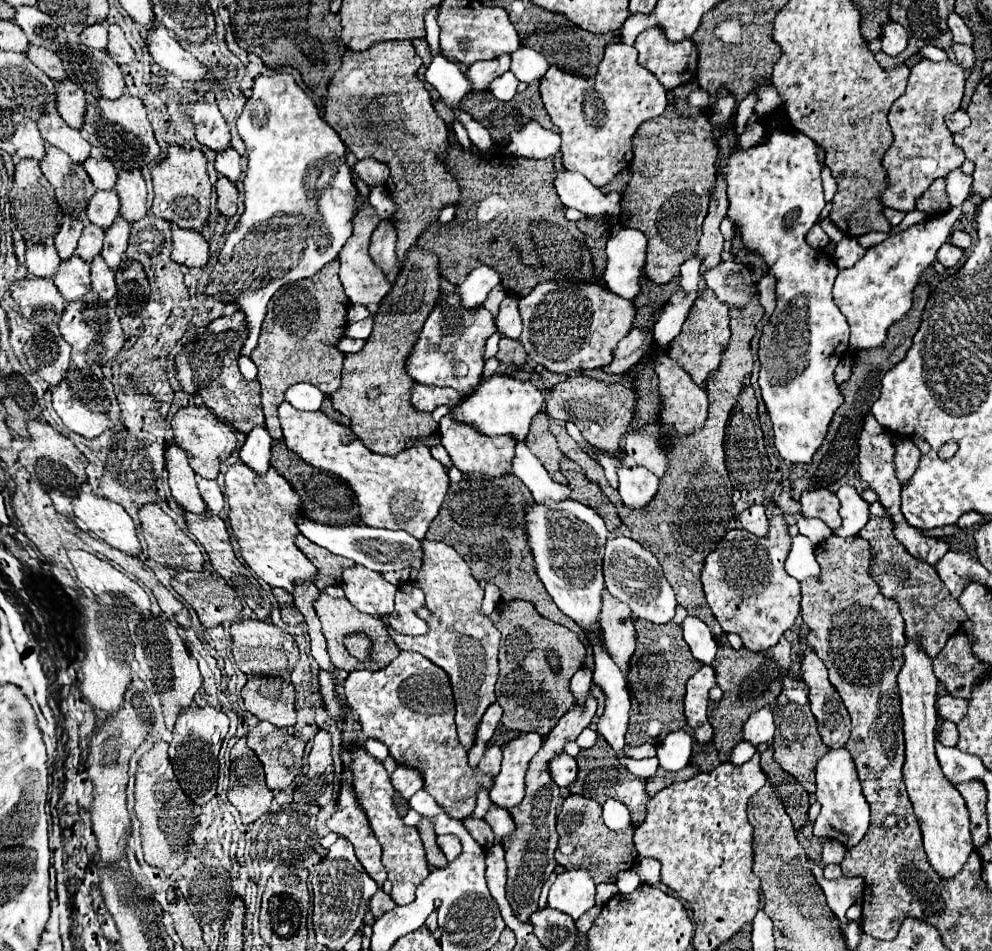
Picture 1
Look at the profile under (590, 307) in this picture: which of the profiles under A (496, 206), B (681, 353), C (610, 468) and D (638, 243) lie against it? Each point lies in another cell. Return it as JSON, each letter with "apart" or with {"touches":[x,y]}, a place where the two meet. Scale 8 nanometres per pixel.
{"A":{"touches":[555,280]},"B":"apart","C":"apart","D":{"touches":[614,293]}}

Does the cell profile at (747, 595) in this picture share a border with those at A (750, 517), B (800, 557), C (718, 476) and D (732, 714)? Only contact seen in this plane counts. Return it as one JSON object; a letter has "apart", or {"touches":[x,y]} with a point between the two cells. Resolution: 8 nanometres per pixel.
{"A":{"touches":[767,526]},"B":{"touches":[784,564]},"C":{"touches":[702,586]},"D":{"touches":[762,650]}}

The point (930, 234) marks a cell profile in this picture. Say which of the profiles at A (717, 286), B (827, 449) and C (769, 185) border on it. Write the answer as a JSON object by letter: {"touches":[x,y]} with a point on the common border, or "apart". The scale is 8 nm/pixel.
{"A":"apart","B":{"touches":[891,324]},"C":{"touches":[841,311]}}

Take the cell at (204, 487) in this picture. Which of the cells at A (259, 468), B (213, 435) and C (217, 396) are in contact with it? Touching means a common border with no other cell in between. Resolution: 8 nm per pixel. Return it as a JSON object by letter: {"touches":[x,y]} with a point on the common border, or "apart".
{"A":"apart","B":{"touches":[205,478]},"C":"apart"}

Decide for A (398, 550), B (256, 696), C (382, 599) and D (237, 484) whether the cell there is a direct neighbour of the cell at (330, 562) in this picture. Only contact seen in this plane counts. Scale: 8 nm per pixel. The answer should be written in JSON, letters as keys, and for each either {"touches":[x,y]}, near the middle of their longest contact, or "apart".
{"A":{"touches":[327,549]},"B":"apart","C":{"touches":[343,571]},"D":{"touches":[305,556]}}

